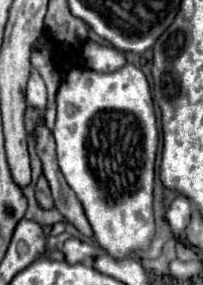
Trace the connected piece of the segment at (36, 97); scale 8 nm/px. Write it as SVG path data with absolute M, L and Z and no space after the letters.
M36 70L28 78L26 100L28 100L28 106L32 106L36 110L44 110L46 108L46 86L44 86L42 76Z

